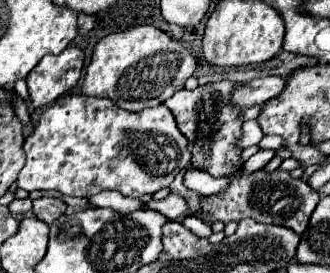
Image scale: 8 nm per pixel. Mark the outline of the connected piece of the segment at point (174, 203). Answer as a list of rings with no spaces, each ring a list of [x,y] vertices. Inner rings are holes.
[[[170,194],[162,200],[150,200],[143,209],[150,209],[164,214],[169,220],[175,221],[188,210],[187,202],[182,197]]]

